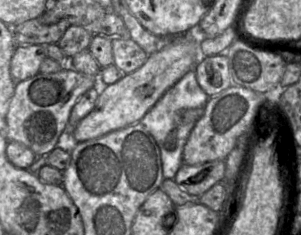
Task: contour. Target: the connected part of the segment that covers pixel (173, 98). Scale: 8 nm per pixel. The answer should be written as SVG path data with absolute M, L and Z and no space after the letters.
M191 70L169 88L140 121L154 137L160 148L164 179L175 178L183 164L183 149L192 131L192 128L184 128L182 124L176 125L175 113L181 109L205 108L209 98L210 96L198 84L195 70Z

